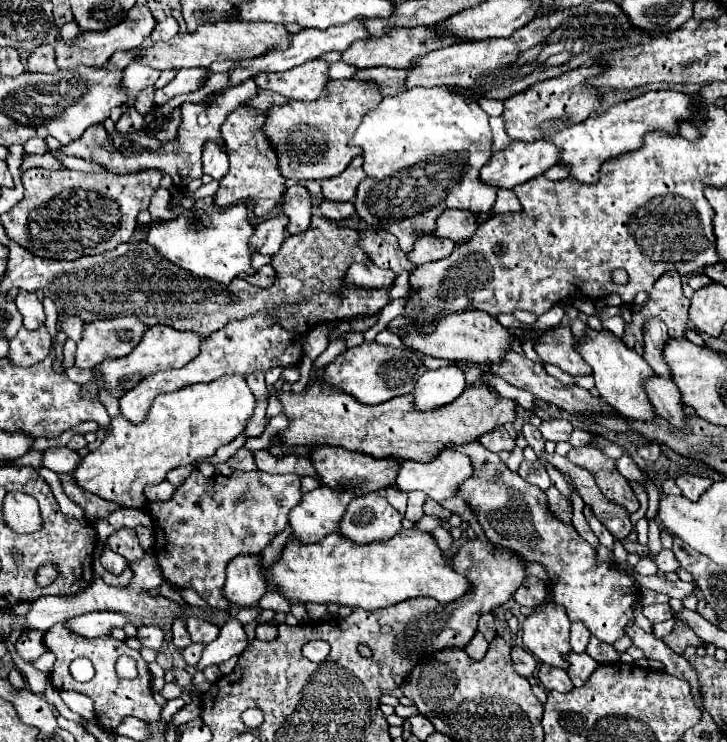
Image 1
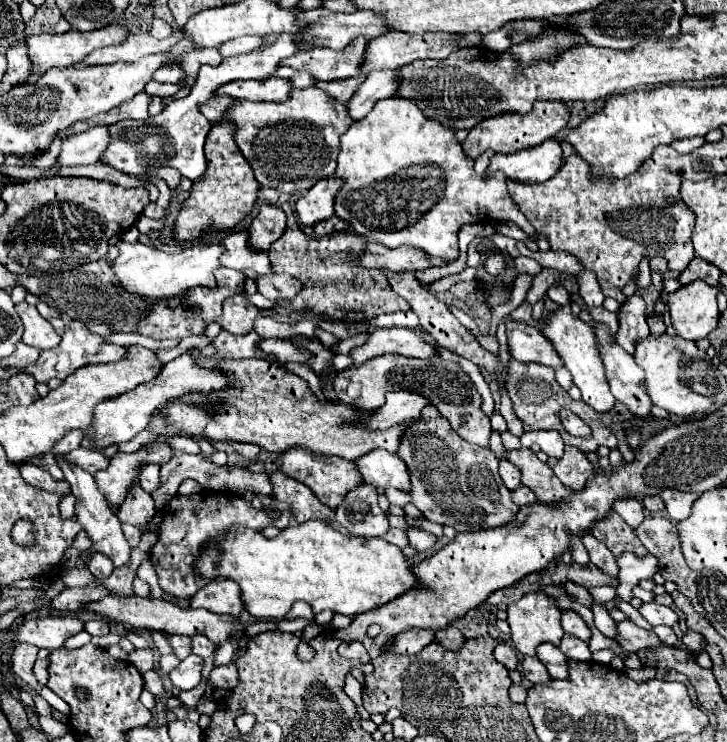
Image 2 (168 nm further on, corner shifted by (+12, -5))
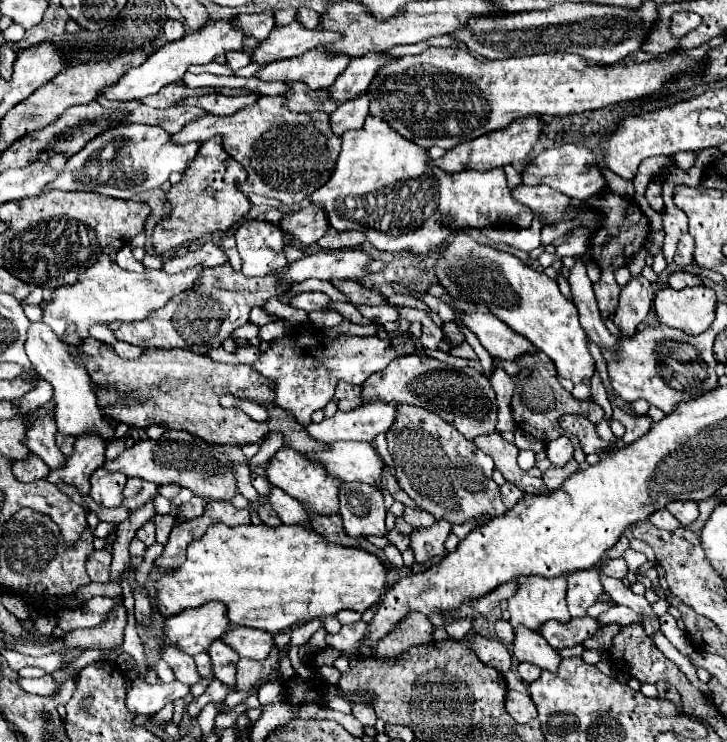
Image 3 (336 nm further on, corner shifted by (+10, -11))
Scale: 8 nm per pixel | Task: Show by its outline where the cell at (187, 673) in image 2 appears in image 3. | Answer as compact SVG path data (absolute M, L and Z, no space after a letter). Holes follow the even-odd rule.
M126 671L126 677L128 677L126 705L136 715L142 715L142 713L154 715L166 703L172 703L172 701L176 701L180 697L186 697L190 693L190 685L184 685L180 681L150 685L146 681L140 681L134 671Z

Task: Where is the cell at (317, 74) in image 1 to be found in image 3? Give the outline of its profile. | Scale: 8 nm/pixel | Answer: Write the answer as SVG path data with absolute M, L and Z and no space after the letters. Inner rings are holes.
M212 93L212 95L202 95L202 97L188 97L180 101L180 105L196 105L206 109L210 115L234 115L242 107L250 107L252 103L258 101L260 95L236 95L228 97L222 93Z

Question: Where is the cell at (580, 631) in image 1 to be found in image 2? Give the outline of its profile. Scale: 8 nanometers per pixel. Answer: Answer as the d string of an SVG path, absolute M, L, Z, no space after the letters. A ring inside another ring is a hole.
M566 609L564 613L562 613L562 627L564 627L564 631L566 633L570 633L570 635L576 635L578 639L582 639L582 641L590 641L590 637L592 637L592 633L590 633L590 629L586 627L586 623L582 621L582 617L576 613L576 611L572 611L572 609Z

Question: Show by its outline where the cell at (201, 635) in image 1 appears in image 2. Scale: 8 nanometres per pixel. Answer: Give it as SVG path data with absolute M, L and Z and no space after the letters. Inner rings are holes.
M196 635L196 637L192 637L192 651L204 659L204 657L214 655L216 645L214 645L212 641L208 641L208 637L204 637L204 635Z

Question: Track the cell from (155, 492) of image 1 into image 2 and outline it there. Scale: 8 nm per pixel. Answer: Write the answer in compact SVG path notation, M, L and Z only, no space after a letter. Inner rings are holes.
M136 485L132 489L132 493L126 497L126 501L122 503L122 507L118 509L116 517L122 521L122 523L130 523L130 525L136 525L136 527L146 527L146 523L156 515L156 509L154 509L154 499L142 491L140 485Z

